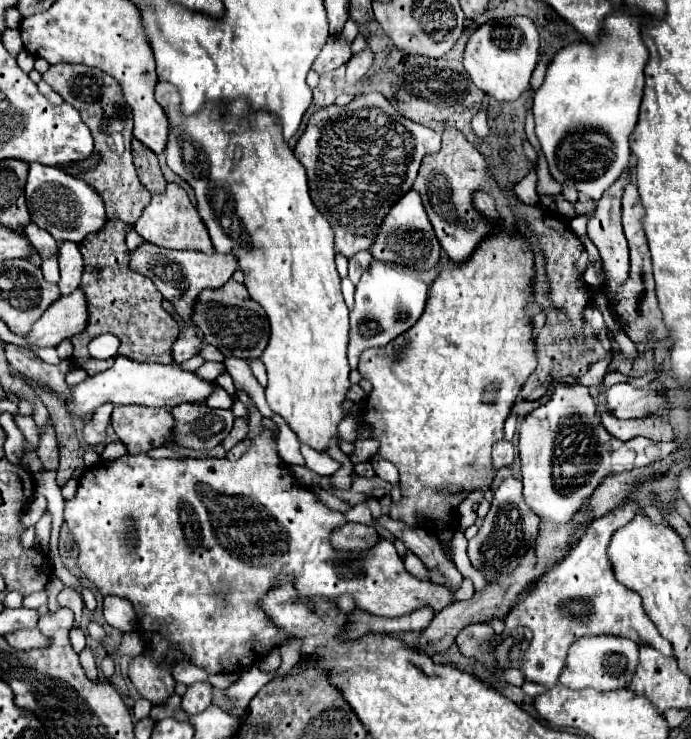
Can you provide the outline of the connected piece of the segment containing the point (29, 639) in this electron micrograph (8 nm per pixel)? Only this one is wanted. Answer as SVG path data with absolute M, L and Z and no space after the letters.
M31 628L31 630L15 630L11 634L5 634L7 642L19 650L31 650L31 648L45 648L49 638L45 638L39 628Z

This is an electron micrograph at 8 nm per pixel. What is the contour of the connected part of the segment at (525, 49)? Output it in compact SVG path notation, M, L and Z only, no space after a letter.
M509 16L499 22L481 24L469 36L463 52L463 66L473 84L497 100L517 100L523 92L527 92L537 60L539 32L527 16Z

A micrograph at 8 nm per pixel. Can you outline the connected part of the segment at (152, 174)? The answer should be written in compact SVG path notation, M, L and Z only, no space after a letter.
M141 144L141 150L133 152L133 164L137 168L137 176L141 178L143 186L151 192L151 194L161 194L167 188L167 180L161 174L157 156L147 150L147 146Z

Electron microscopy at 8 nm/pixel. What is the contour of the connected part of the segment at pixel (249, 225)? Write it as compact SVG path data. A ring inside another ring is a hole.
M159 82L155 86L155 100L163 106L167 120L169 120L169 138L167 138L167 146L165 146L165 156L167 156L167 166L179 174L193 190L195 190L195 198L197 198L197 212L201 216L201 220L205 222L211 242L215 246L217 252L225 254L225 250L229 250L231 254L235 254L239 258L239 268L245 274L245 286L251 294L251 298L255 302L259 302L265 310L265 314L269 316L271 322L271 336L269 336L269 344L265 348L265 352L261 354L261 362L267 368L267 376L269 376L269 386L265 390L267 394L267 404L269 408L283 416L283 420L287 422L287 426L295 432L297 440L301 444L307 444L309 448L317 450L317 452L327 452L331 446L331 440L341 442L339 438L339 422L347 415L359 415L360 405L355 404L354 407L347 411L343 408L343 402L347 398L347 390L351 388L349 382L349 362L347 362L347 334L349 334L349 310L345 306L343 294L341 294L341 286L339 286L339 274L335 268L335 248L333 248L333 230L327 222L327 218L323 218L323 214L315 208L315 204L309 198L309 186L307 186L307 176L305 176L305 168L299 164L299 160L293 156L293 150L287 146L287 142L283 140L283 132L281 132L281 124L279 118L275 118L271 112L267 110L253 110L249 100L245 96L235 98L233 102L207 102L205 106L193 114L193 116L185 116L181 112L181 98L175 86L171 86L169 82Z

